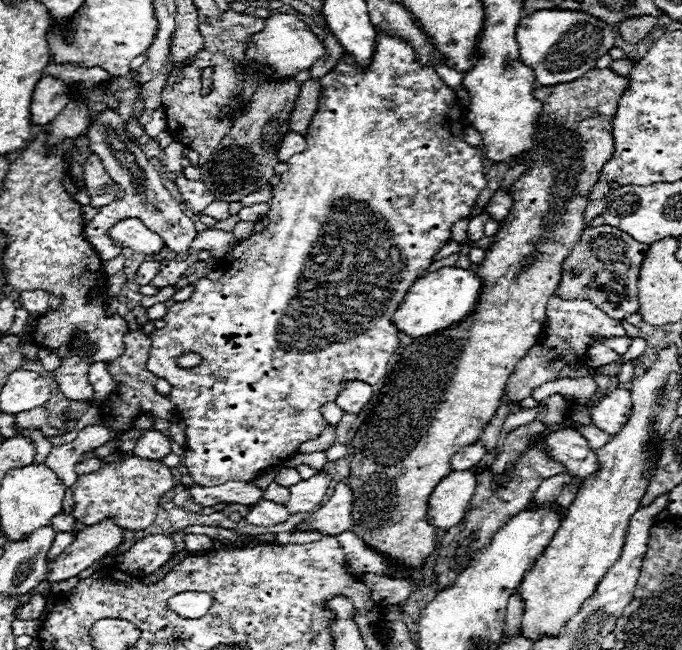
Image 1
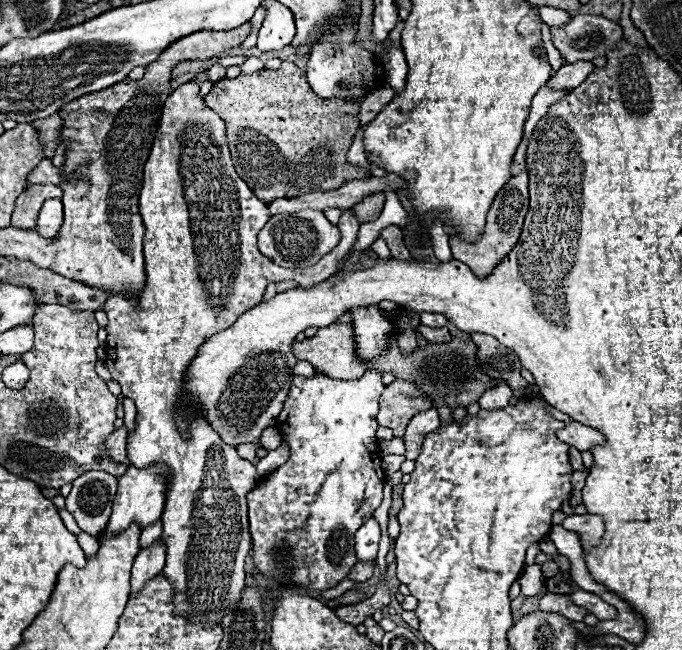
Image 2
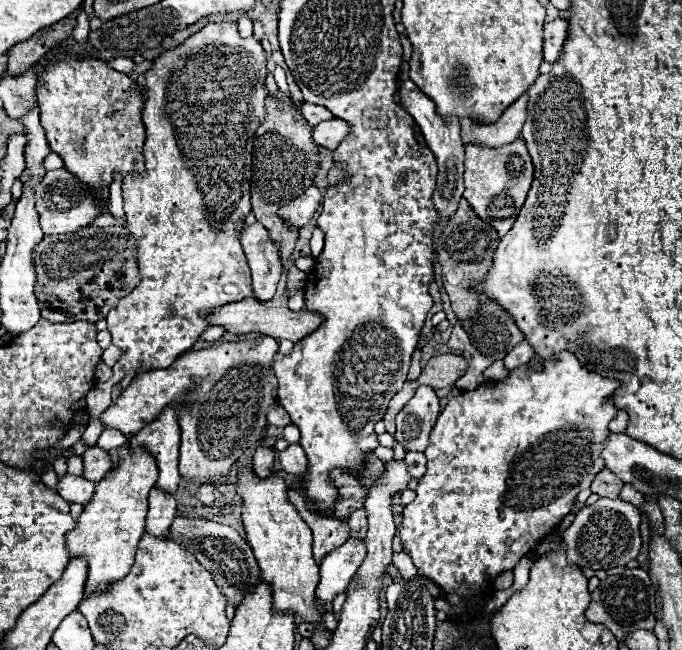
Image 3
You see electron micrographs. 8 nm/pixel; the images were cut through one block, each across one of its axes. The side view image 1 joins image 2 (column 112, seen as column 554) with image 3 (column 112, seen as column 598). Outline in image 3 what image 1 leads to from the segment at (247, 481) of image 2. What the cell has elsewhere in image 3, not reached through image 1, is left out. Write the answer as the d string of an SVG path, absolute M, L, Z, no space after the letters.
M220 20L220 22L208 22L202 30L198 30L196 34L192 34L186 42L178 44L176 48L164 50L158 58L154 58L152 68L146 70L142 74L142 84L138 78L138 88L144 94L144 106L142 106L142 122L146 126L146 140L144 140L144 162L146 162L146 170L142 174L130 174L124 178L124 186L122 186L122 196L124 196L124 212L126 212L126 220L128 220L128 230L130 234L136 238L138 242L138 264L140 264L140 274L142 274L142 282L128 294L124 296L106 316L108 322L108 332L112 334L112 342L116 346L120 346L124 350L122 358L114 364L114 376L108 382L98 383L88 392L86 396L86 410L90 412L90 422L82 434L82 440L86 442L86 446L96 446L98 436L102 434L102 424L96 422L98 416L102 414L112 403L112 386L116 382L120 382L130 370L134 370L136 374L142 374L146 370L156 370L156 368L168 368L180 354L184 354L188 348L194 346L194 342L198 340L198 336L210 326L204 318L198 316L200 310L210 310L228 302L240 302L242 298L252 296L252 284L250 284L250 268L246 262L246 256L242 252L240 246L240 232L244 228L244 216L250 212L250 176L252 176L252 150L254 150L254 128L258 128L258 124L262 122L262 118L266 118L266 96L268 96L268 88L266 88L266 74L268 74L268 58L264 54L262 42L256 40L254 36L250 38L242 38L236 22L234 20Z

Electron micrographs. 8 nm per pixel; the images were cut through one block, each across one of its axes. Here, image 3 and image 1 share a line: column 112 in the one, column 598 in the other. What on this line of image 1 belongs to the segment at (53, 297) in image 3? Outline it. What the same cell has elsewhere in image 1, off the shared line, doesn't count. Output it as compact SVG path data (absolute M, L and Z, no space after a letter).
M590 226L584 228L576 248L562 264L562 280L556 296L564 300L592 300L598 308L602 308L608 316L616 320L626 320L630 314L640 310L638 304L638 272L644 260L648 246L634 240L620 228L604 226Z

